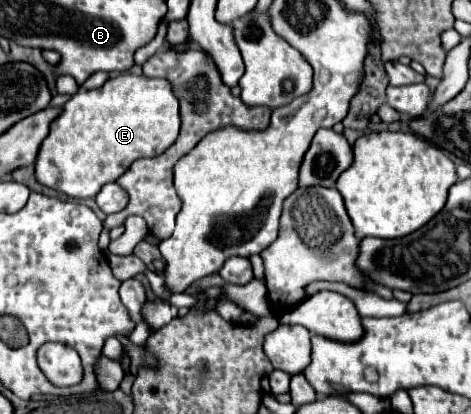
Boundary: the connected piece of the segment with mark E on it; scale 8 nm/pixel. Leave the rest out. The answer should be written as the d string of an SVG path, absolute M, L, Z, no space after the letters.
M131 73L117 75L109 79L99 89L79 89L65 105L61 115L51 123L49 135L41 143L35 161L35 179L55 191L61 191L75 199L95 197L101 187L109 181L117 181L129 165L143 157L157 157L167 147L171 147L179 133L179 103L173 95L167 79L149 79L145 75L137 77Z

